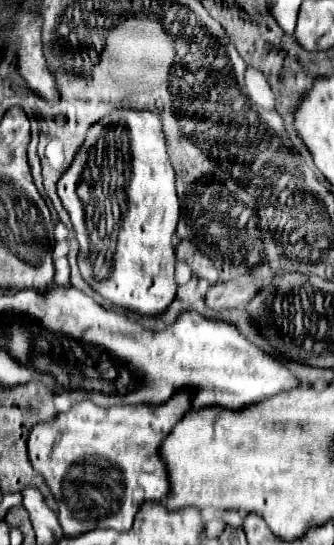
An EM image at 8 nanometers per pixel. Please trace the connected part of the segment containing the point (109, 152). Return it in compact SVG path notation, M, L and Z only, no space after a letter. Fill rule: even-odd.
M114 108L112 116L116 116L116 122L96 122L88 128L86 138L78 148L70 168L58 180L58 196L70 214L76 240L80 244L78 266L82 278L100 296L122 308L136 310L138 314L162 314L176 296L176 252L172 244L172 234L180 216L180 204L176 196L176 170L166 152L166 136L158 112ZM106 256L112 256L112 270L108 276Z

